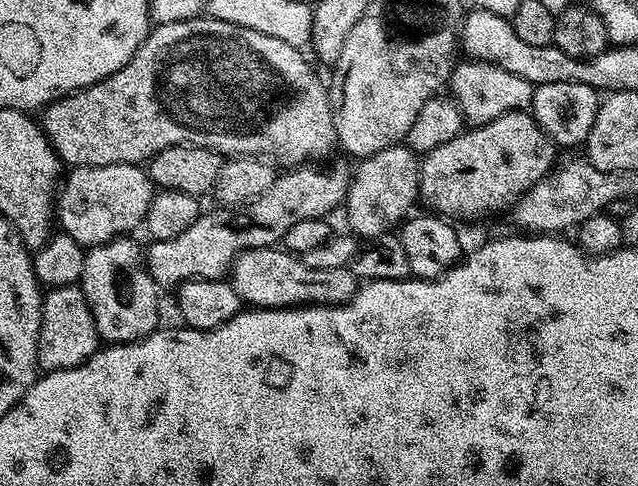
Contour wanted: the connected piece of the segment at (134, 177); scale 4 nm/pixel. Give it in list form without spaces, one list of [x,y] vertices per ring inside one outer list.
[[[128,162],[127,164],[107,164],[106,166],[75,166],[72,167],[68,171],[69,175],[64,175],[63,185],[59,190],[59,197],[55,202],[55,214],[59,219],[59,226],[64,233],[71,235],[75,241],[79,243],[79,245],[83,247],[91,247],[98,246],[99,244],[103,244],[104,242],[110,242],[112,238],[120,238],[122,236],[129,236],[134,233],[133,229],[140,227],[145,220],[145,213],[147,212],[147,208],[151,204],[151,200],[153,199],[155,193],[155,187],[151,179],[149,179],[148,173],[140,165],[134,164],[132,162]]]

